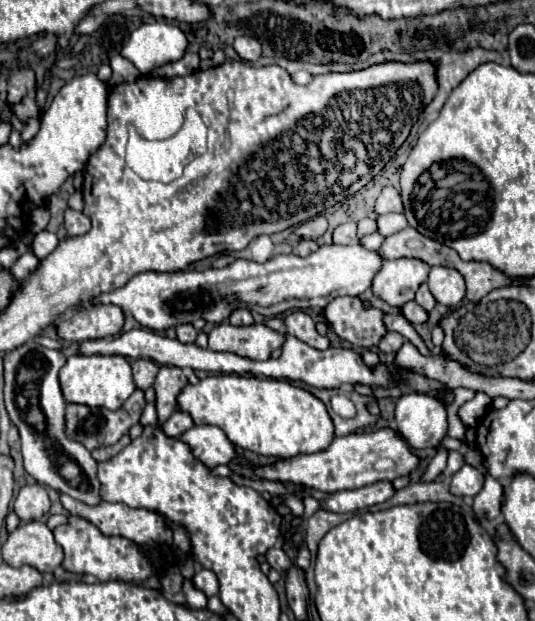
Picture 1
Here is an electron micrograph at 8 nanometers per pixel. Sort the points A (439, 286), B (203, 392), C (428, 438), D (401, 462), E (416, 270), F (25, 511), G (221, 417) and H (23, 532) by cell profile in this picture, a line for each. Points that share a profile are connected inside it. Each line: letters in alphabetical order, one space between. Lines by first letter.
A
B G
C
D
E
F
H

